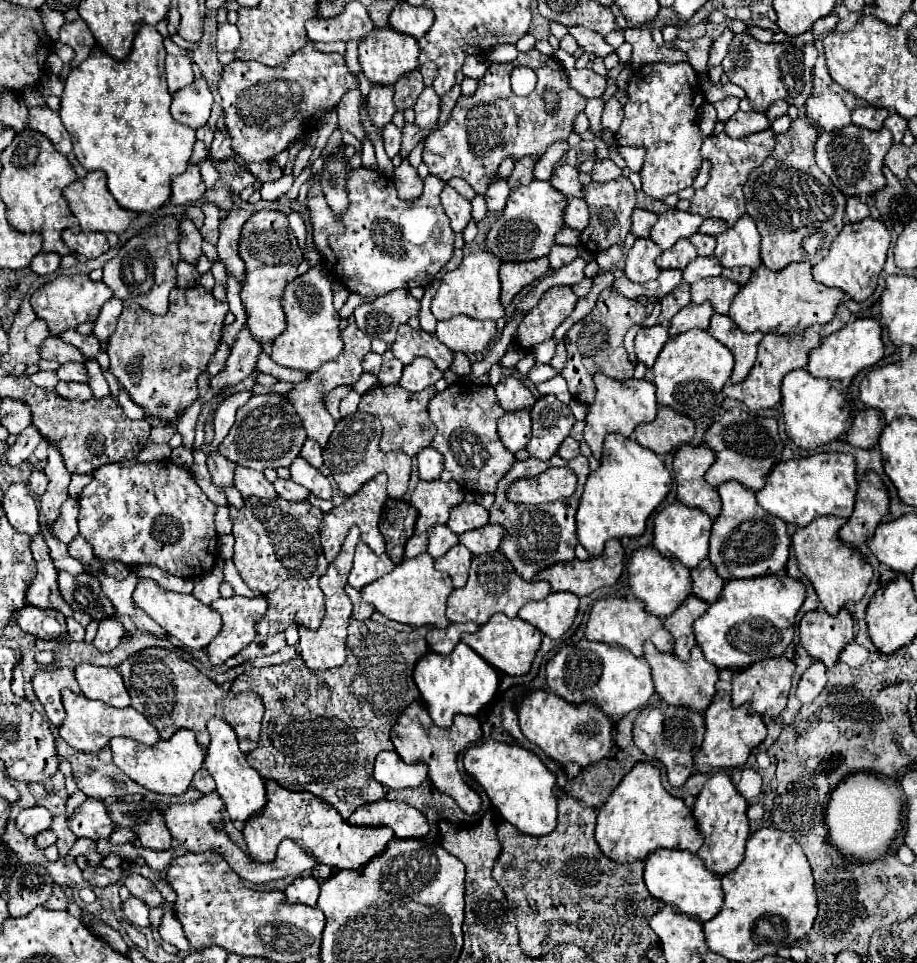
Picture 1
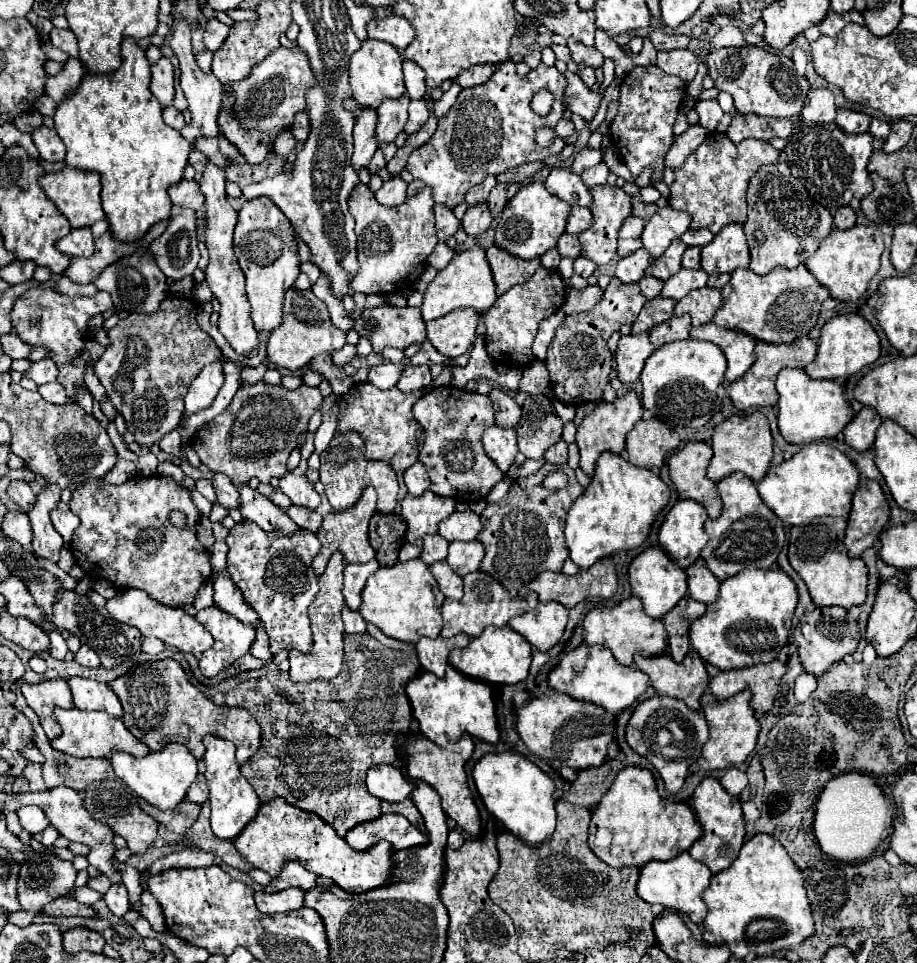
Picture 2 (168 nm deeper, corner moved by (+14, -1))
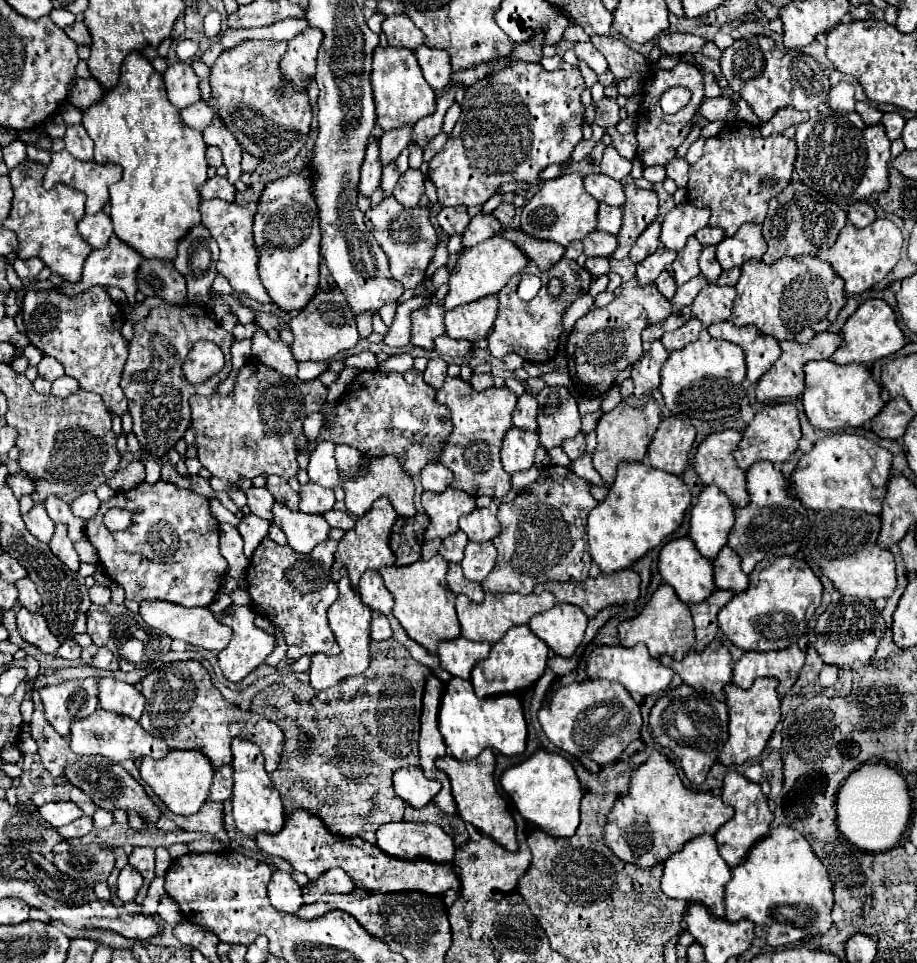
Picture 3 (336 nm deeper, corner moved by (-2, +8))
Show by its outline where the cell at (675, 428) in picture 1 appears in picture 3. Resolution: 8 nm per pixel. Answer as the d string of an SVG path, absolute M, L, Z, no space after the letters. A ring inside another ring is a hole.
M674 416L662 418L648 446L648 462L664 472L682 474L688 464L688 454L692 450L694 436L696 430L692 424Z

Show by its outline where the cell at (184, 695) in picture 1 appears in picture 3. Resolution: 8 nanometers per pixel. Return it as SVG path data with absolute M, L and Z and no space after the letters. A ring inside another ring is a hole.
M198 660L164 664L162 668L142 678L140 686L146 698L146 710L140 718L140 726L152 736L162 738L170 748L200 750L204 756L208 756L214 768L220 768L232 762L230 742L232 738L240 736L254 742L262 750L268 772L278 766L284 746L282 730L266 716L250 710L240 710L240 706L226 702L226 698L212 684L210 674Z

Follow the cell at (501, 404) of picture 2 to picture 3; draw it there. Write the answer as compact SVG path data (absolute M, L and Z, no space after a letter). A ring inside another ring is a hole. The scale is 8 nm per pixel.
M524 392L522 396L518 396L518 404L512 414L514 426L522 430L536 430L536 410L538 410L538 402L532 394Z

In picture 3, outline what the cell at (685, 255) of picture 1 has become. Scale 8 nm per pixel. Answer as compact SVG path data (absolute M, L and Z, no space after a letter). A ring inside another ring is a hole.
M692 236L692 238L688 238L684 250L678 252L678 256L672 262L672 266L666 268L672 274L672 278L676 280L678 286L682 286L684 282L688 282L692 276L700 274L700 270L698 270L700 252L702 252L702 244Z

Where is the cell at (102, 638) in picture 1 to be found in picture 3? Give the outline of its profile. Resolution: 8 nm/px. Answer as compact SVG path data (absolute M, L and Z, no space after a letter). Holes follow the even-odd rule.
M104 646L98 648L96 656L92 658L92 664L94 664L96 668L104 668L104 670L116 670L116 668L118 668L116 656L114 656L108 648L104 648Z

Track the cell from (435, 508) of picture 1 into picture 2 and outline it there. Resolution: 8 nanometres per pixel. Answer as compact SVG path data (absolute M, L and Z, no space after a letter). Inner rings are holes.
M426 491L420 497L406 495L402 501L402 517L408 523L406 539L416 543L424 535L438 533L438 523L456 511L456 501L452 497L440 497Z

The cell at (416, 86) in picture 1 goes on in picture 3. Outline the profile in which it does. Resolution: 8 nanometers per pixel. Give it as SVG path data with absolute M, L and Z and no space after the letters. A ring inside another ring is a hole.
M406 124L406 126L394 128L394 130L388 130L382 134L382 138L380 138L380 160L382 160L382 164L388 164L388 162L398 158L398 154L412 140L412 130L414 130L414 124Z

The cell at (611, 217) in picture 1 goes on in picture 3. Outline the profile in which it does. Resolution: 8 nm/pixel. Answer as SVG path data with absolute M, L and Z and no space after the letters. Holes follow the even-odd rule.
M636 184L624 186L626 202L622 206L622 228L616 234L618 248L612 258L622 260L628 256L634 240L644 232L644 228L656 220L658 196L654 190L638 188Z

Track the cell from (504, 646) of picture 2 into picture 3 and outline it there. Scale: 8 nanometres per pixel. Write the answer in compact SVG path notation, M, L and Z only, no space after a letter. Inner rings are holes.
M520 624L520 626L512 626L502 636L502 640L490 648L490 654L484 658L484 662L480 660L472 668L470 680L472 680L476 696L480 698L494 696L494 694L512 694L516 690L524 690L532 686L544 674L546 662L548 662L546 642L534 636L526 624Z

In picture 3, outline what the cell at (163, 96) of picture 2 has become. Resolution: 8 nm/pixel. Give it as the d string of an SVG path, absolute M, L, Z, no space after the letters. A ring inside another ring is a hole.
M176 60L174 64L168 66L164 72L164 84L168 92L168 100L176 108L190 106L200 100L200 90L198 90L198 78L190 66L190 62Z

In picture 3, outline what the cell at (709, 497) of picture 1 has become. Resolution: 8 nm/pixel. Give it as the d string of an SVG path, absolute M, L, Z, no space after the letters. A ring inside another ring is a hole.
M736 430L716 432L706 436L694 452L694 470L704 486L718 486L736 508L748 504L746 478L734 462L734 448L742 438Z

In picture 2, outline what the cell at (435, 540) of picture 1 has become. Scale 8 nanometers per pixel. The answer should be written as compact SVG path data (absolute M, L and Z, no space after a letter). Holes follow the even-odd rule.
M426 535L424 537L424 549L422 549L420 559L426 565L432 565L436 561L444 561L446 555L448 555L448 545L450 543L442 535Z

